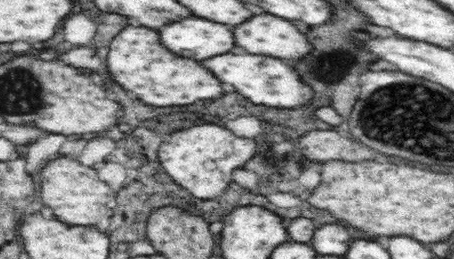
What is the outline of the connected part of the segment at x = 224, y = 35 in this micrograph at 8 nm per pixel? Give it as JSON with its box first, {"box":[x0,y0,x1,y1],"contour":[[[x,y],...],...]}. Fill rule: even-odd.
{"box":[160,17,234,61],"contour":[[[198,17],[166,25],[160,29],[160,39],[172,53],[196,61],[234,51],[234,35],[226,25]]]}

